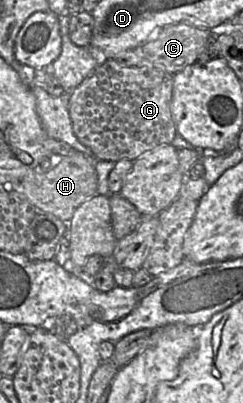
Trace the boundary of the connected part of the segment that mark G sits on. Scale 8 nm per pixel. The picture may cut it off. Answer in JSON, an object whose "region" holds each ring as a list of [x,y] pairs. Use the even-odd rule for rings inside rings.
{"region":[[[109,59],[100,64],[69,94],[69,115],[74,134],[92,151],[96,160],[102,161],[133,161],[147,151],[171,144],[177,135],[171,111],[172,89],[173,75],[160,67],[149,63],[124,67]]]}

